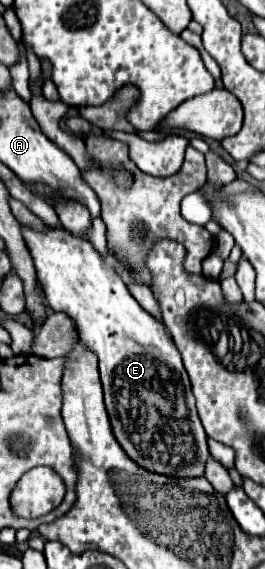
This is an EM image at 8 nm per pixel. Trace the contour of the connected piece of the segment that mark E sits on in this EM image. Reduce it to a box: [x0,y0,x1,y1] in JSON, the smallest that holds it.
[22,224,210,478]

